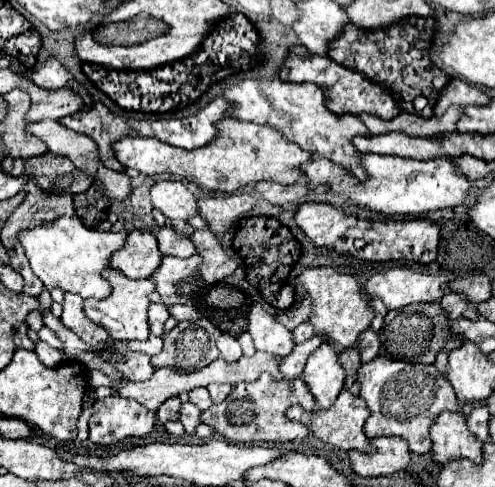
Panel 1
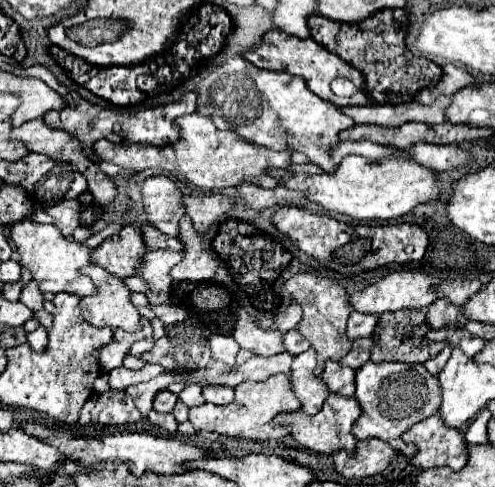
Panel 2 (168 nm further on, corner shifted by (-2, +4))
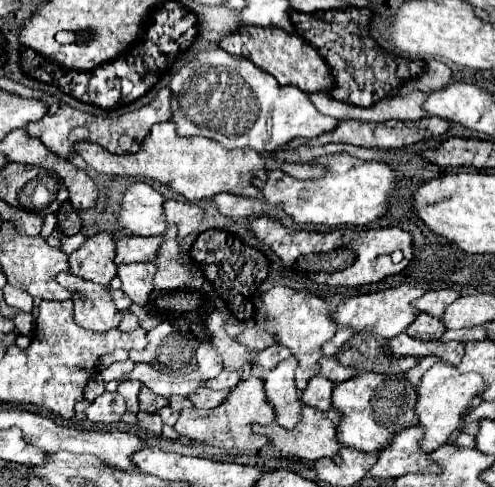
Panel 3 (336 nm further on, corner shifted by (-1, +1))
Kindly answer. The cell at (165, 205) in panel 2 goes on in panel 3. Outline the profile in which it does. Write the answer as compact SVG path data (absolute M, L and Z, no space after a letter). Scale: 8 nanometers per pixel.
M147 182L131 184L123 198L117 222L125 234L133 236L153 236L165 234L167 222L163 216L165 198L151 188Z

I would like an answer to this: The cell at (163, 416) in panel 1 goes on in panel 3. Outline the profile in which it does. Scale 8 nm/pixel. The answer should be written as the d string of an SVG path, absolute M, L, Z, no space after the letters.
M141 388L141 394L139 394L139 408L143 412L157 412L159 408L167 406L169 400L165 396L157 396L155 392L151 392L149 388Z

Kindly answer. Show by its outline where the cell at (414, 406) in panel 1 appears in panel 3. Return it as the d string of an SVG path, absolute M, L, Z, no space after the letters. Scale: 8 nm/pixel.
M357 374L333 388L333 410L341 414L337 426L337 440L343 448L357 448L359 452L377 452L389 444L393 434L415 426L415 386L403 374Z

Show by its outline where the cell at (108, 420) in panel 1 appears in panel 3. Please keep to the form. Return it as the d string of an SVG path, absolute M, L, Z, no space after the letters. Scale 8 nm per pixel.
M103 392L97 396L91 406L85 410L87 420L101 422L101 424L113 424L121 420L121 414L125 412L125 400L117 392Z

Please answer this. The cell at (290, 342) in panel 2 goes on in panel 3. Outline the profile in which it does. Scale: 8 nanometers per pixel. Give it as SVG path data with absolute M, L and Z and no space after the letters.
M273 344L273 346L269 346L269 348L261 350L261 352L257 352L255 358L253 358L253 364L259 366L259 368L263 368L263 370L271 370L271 368L275 368L283 358L289 358L289 356L291 356L291 352L289 352L285 346Z

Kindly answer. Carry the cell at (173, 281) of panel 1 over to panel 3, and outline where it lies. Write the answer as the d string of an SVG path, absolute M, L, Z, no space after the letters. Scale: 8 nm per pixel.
M151 262L121 264L117 270L117 276L121 278L121 290L131 298L133 304L139 306L149 302L149 294L153 290L153 274L155 266Z

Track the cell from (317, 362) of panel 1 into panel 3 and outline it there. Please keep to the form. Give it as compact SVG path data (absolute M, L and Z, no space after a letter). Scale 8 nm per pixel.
M293 356L281 360L273 370L269 370L267 374L263 374L263 382L265 382L265 396L267 396L267 402L271 404L273 412L275 412L275 422L287 430L291 430L297 420L301 418L301 392L295 388L295 368L297 368L297 360Z

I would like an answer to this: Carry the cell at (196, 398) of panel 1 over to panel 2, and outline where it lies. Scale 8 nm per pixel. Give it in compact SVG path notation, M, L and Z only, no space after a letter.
M186 385L178 397L180 397L180 401L184 401L188 407L198 407L198 405L206 403L200 385Z

